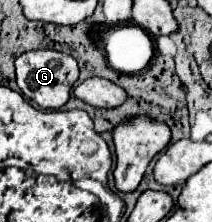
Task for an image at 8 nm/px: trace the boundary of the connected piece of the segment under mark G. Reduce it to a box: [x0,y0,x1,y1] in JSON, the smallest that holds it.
[16,50,80,110]

